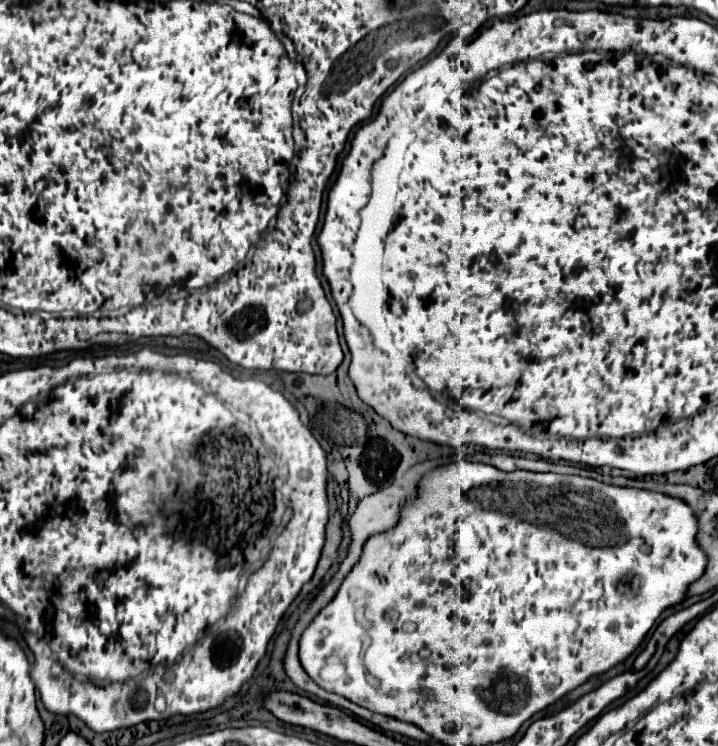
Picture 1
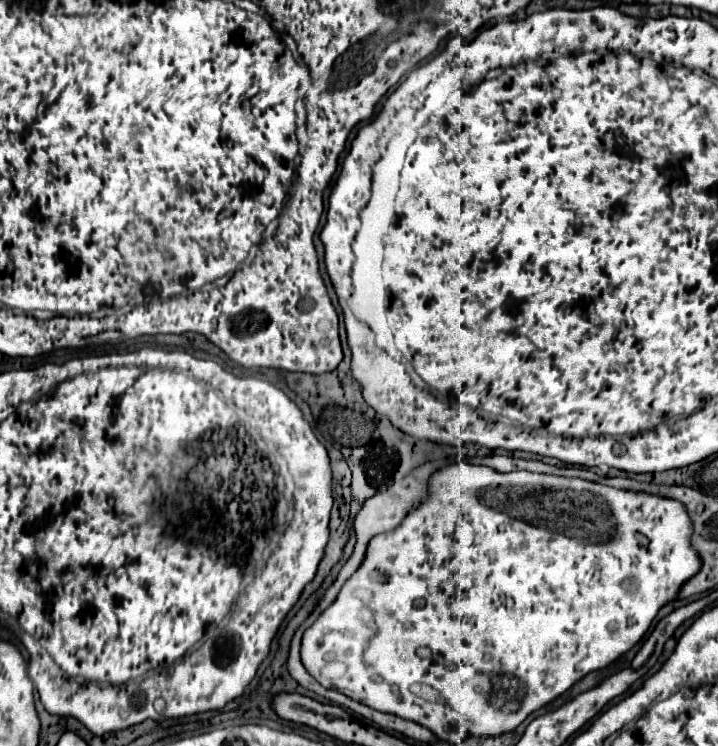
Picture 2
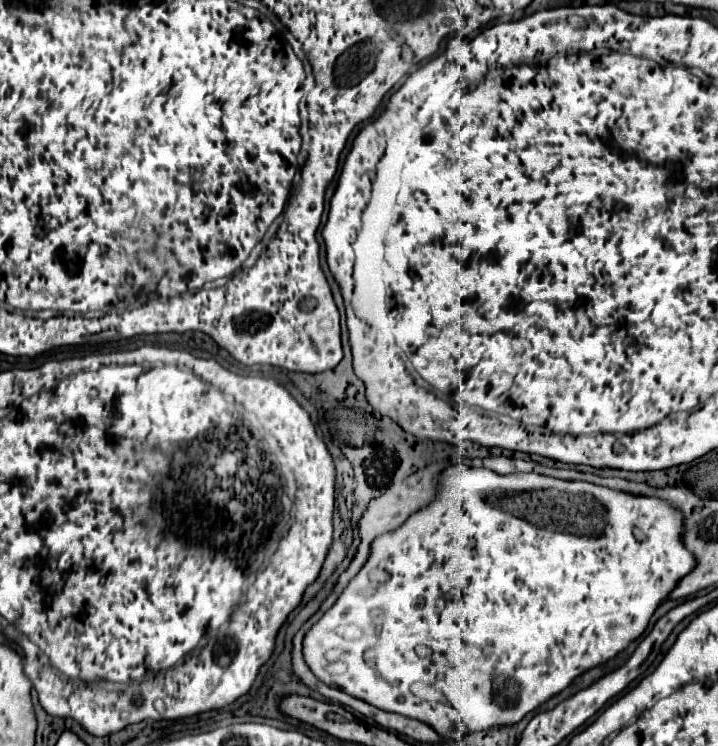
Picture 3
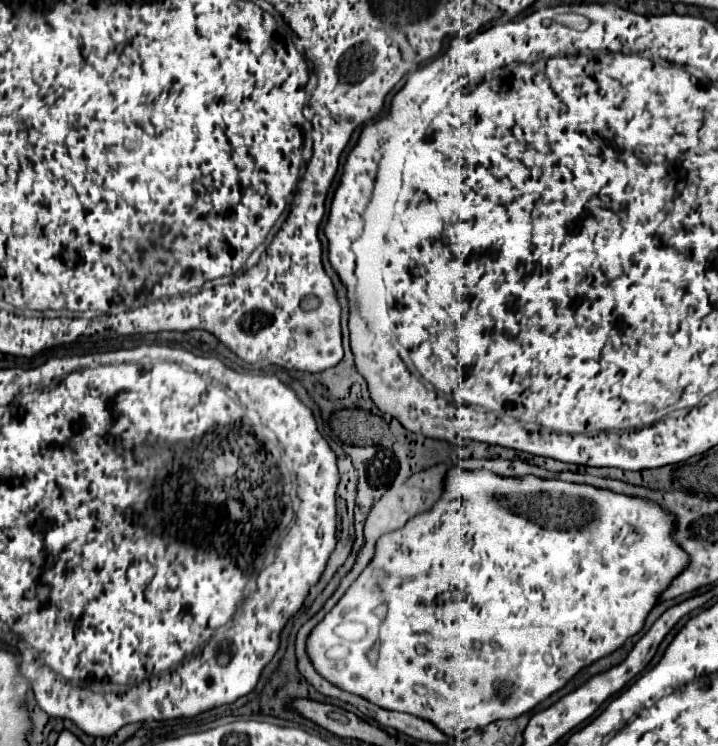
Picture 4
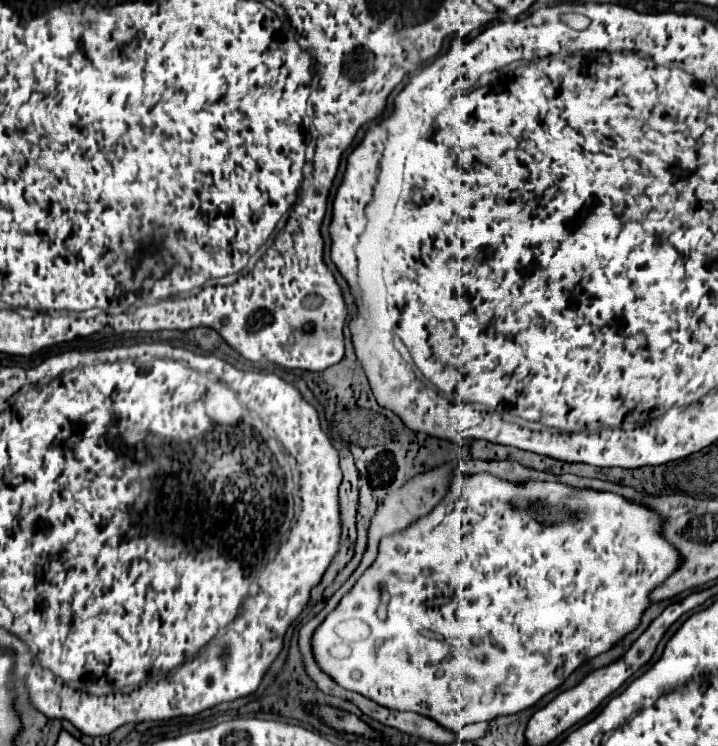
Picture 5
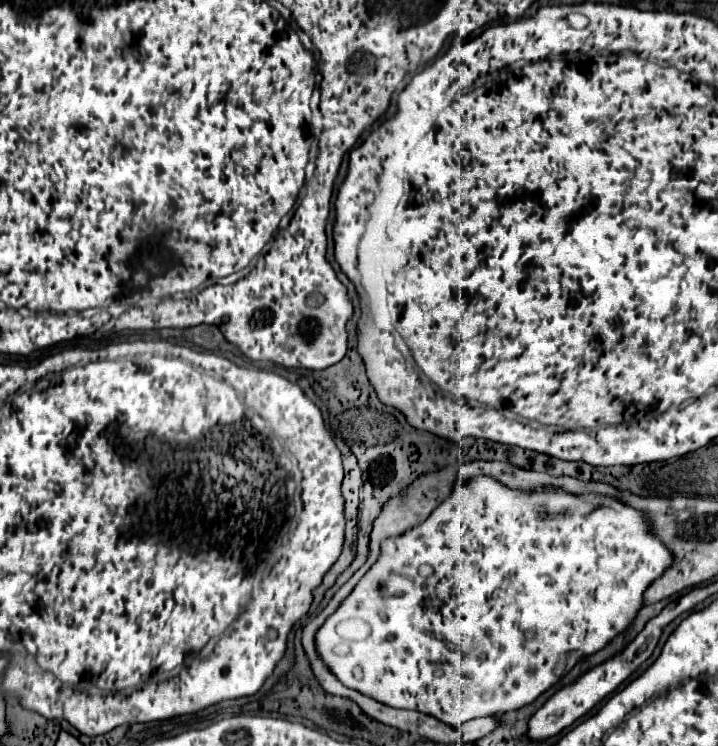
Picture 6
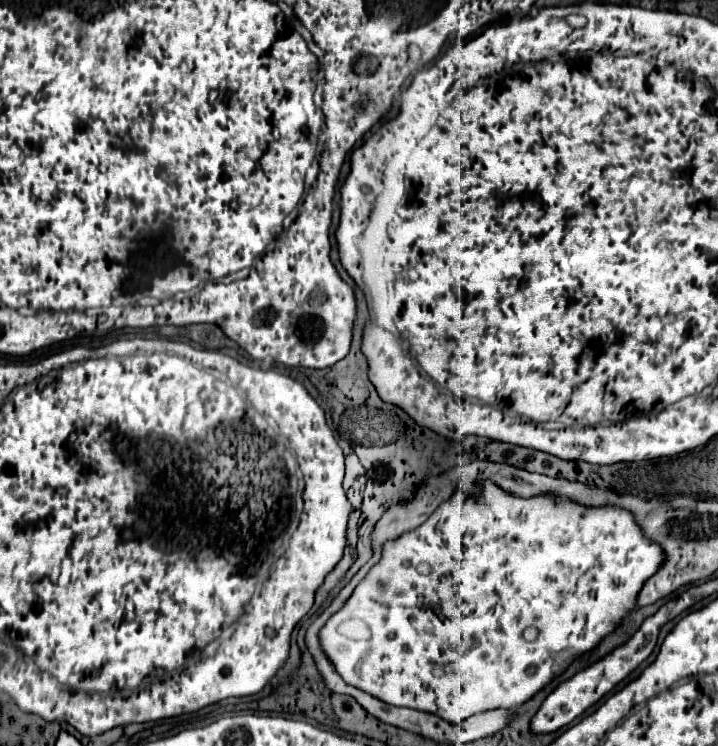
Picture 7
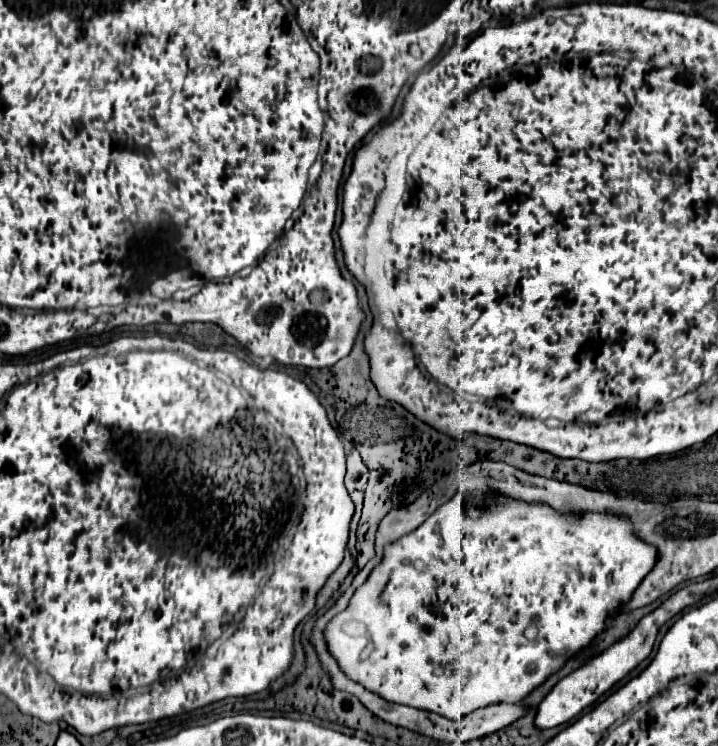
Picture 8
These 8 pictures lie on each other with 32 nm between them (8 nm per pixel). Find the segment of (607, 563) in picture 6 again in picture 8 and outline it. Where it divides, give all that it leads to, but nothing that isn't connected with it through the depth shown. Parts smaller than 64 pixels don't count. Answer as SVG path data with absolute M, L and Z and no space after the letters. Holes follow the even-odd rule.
M500 496L496 498L496 504L488 510L466 508L460 512L448 512L444 504L420 528L416 528L408 536L402 536L398 542L388 544L388 548L384 548L384 560L380 562L380 566L368 576L366 584L362 584L356 590L356 594L350 600L350 606L328 624L326 642L330 652L338 660L340 668L344 670L344 674L352 676L352 680L364 684L368 690L398 704L416 706L420 710L432 710L450 720L460 720L468 712L474 712L474 708L494 704L496 700L520 702L526 694L530 694L538 684L542 684L550 676L550 670L556 672L572 654L588 646L596 638L596 634L606 628L606 614L612 614L618 604L626 602L628 596L632 596L636 584L640 584L640 580L652 570L654 562L656 562L656 548L640 542L634 536L630 522L620 516L588 514L588 516L572 518L572 516L560 516L552 512L552 508L544 508L538 504L500 500ZM530 626L534 626L537 630L536 638L532 640L530 640Z

